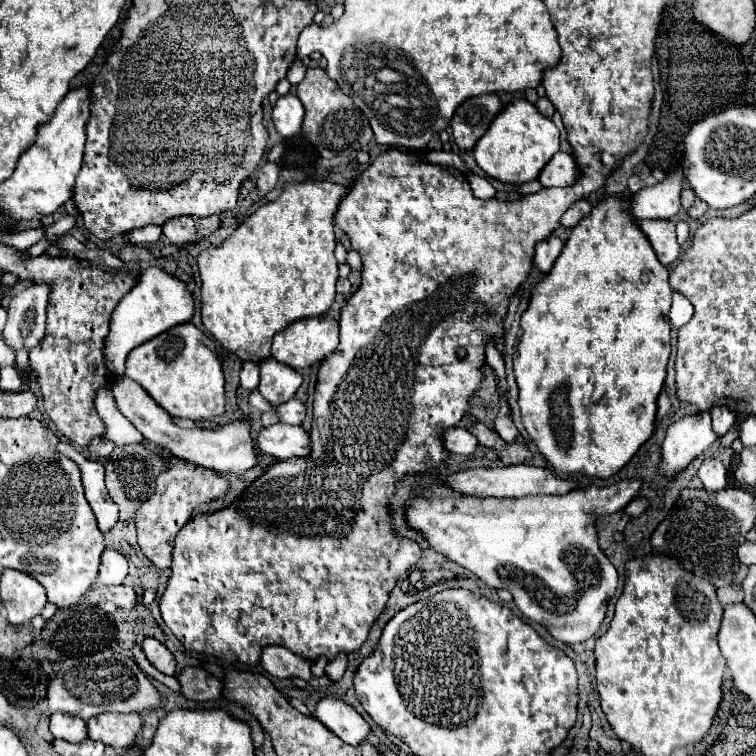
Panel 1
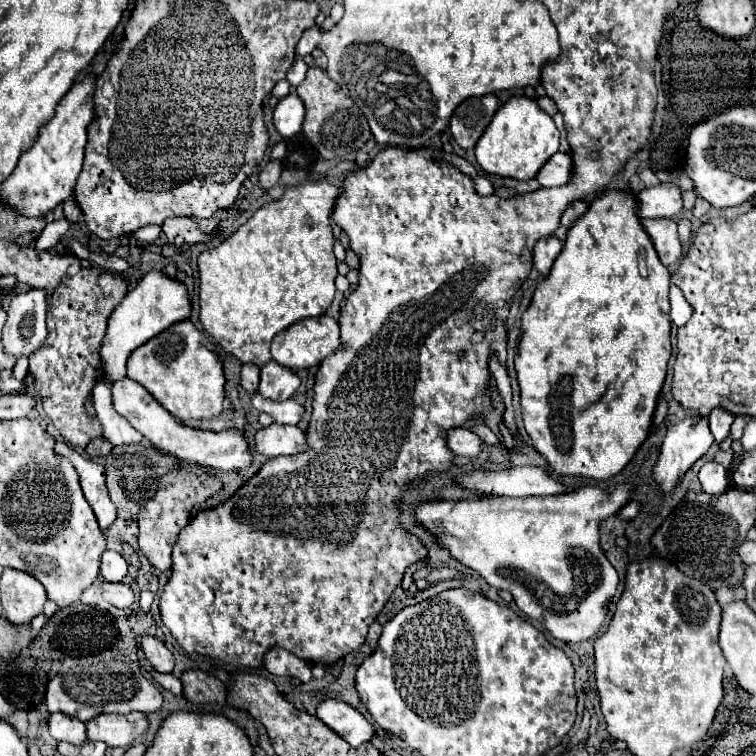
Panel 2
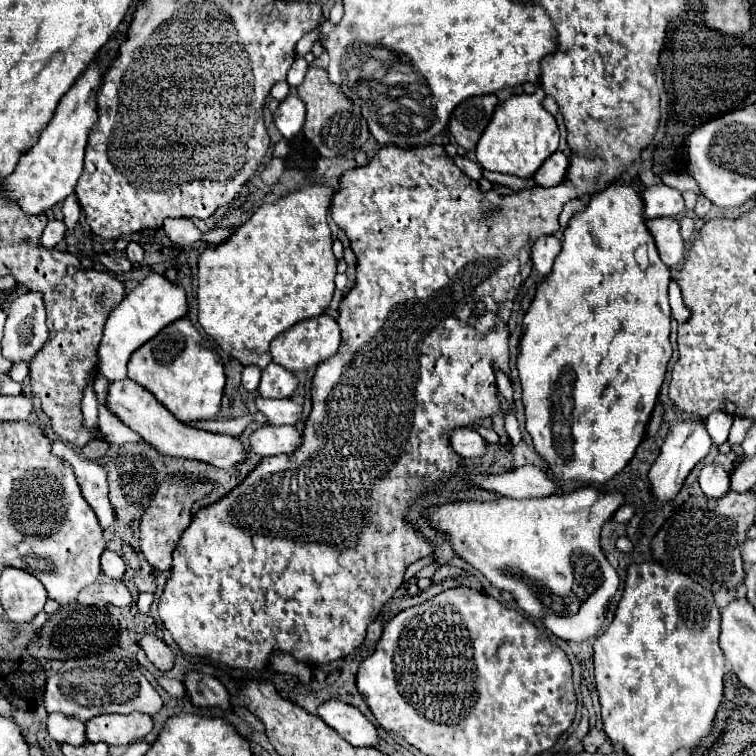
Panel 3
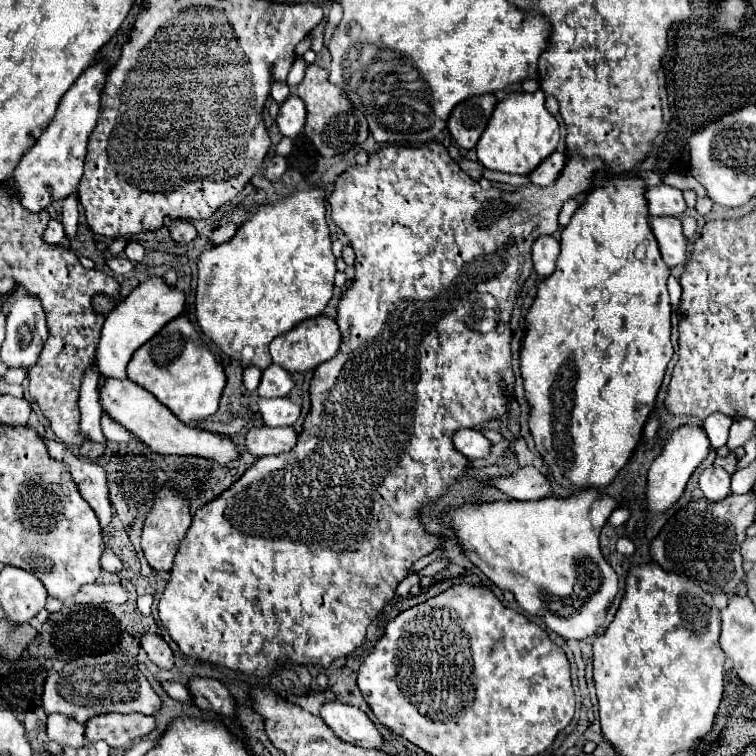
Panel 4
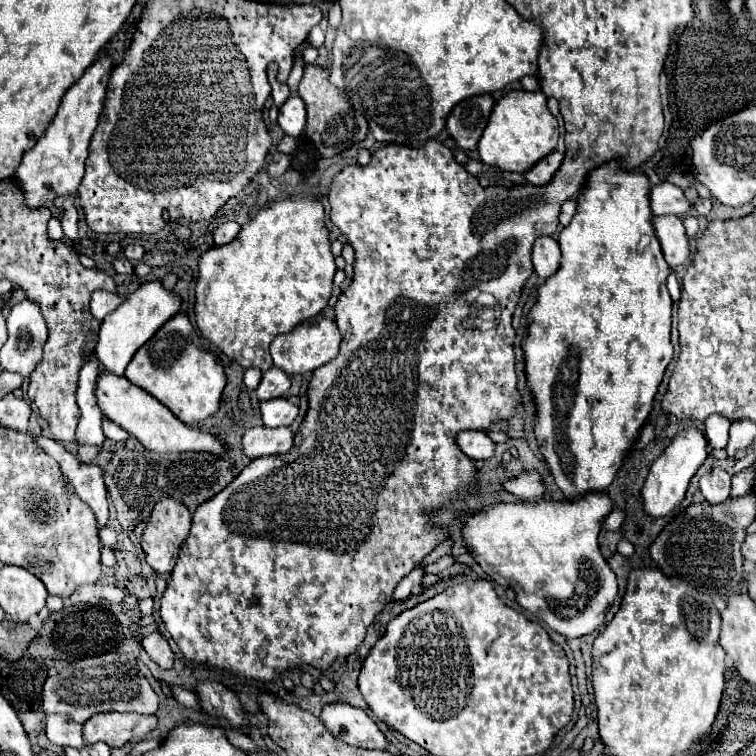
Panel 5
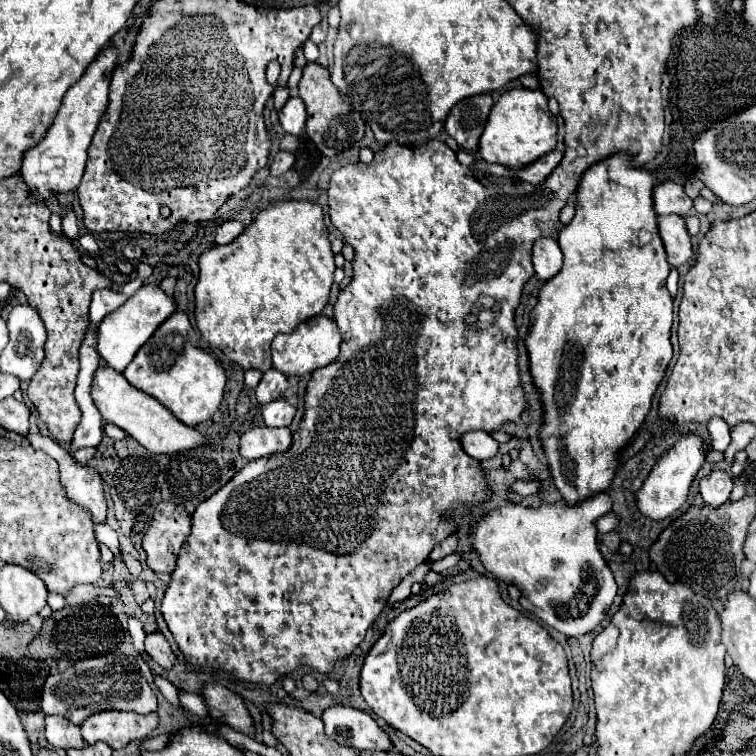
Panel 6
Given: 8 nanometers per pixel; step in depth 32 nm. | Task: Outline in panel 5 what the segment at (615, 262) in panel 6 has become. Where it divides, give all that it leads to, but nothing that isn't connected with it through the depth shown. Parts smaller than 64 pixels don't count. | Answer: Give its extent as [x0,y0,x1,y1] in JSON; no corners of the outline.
[524,158,672,500]

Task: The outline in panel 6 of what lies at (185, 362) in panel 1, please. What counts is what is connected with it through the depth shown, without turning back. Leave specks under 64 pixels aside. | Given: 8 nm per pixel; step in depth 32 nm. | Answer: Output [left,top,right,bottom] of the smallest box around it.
[124,310,226,426]

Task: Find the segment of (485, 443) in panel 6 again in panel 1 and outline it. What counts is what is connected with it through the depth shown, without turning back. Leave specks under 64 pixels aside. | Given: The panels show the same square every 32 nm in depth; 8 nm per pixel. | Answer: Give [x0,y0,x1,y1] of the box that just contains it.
[444,428,478,456]

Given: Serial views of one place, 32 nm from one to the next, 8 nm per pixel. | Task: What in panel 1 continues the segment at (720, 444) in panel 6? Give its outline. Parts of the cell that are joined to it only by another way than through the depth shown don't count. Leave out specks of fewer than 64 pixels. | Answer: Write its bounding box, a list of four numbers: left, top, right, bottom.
[710,408,736,438]

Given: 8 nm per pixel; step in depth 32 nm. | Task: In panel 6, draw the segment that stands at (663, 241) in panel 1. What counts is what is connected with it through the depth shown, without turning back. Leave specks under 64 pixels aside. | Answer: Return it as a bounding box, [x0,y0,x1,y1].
[658,214,694,268]

